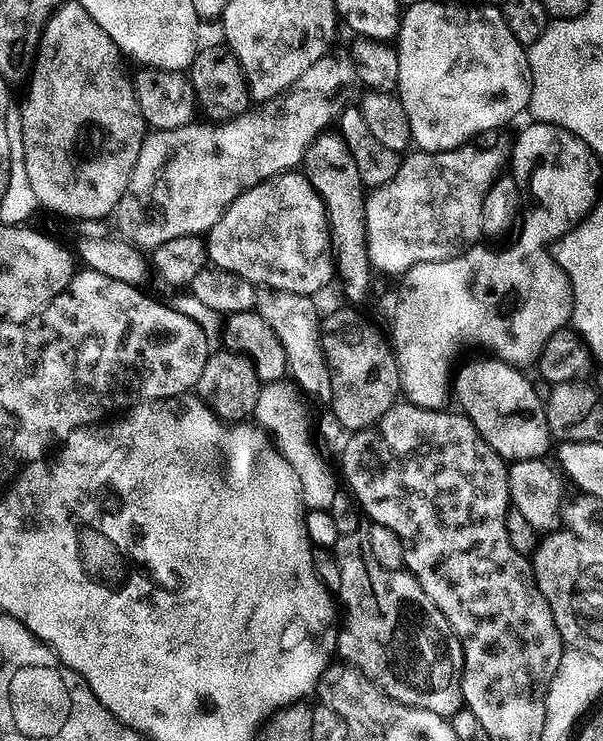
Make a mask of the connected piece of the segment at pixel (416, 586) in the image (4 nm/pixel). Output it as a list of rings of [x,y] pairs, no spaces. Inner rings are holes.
[[[363,531],[339,535],[334,557],[341,574],[338,597],[344,607],[344,625],[339,625],[336,634],[339,659],[370,678],[391,700],[452,717],[464,702],[460,689],[464,655],[450,622],[426,598],[426,590],[411,572],[392,572],[374,562]]]

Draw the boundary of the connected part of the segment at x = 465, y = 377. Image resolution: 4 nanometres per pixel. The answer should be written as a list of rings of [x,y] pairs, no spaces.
[[[499,358],[492,360],[472,360],[469,364],[464,364],[454,372],[454,400],[457,400],[459,411],[474,422],[478,434],[493,448],[505,462],[513,460],[538,460],[545,455],[548,448],[550,433],[544,404],[538,400],[535,394],[535,383],[528,381],[523,376],[521,369],[514,364],[508,364]]]

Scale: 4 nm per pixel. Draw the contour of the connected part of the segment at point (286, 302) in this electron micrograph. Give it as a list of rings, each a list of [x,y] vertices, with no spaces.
[[[260,288],[256,294],[254,311],[268,323],[270,330],[274,330],[274,334],[278,334],[278,342],[282,342],[282,350],[286,350],[287,375],[291,377],[299,391],[305,397],[328,398],[332,394],[332,371],[328,369],[320,345],[322,312],[316,309],[316,302],[311,296],[294,294],[286,290]]]

